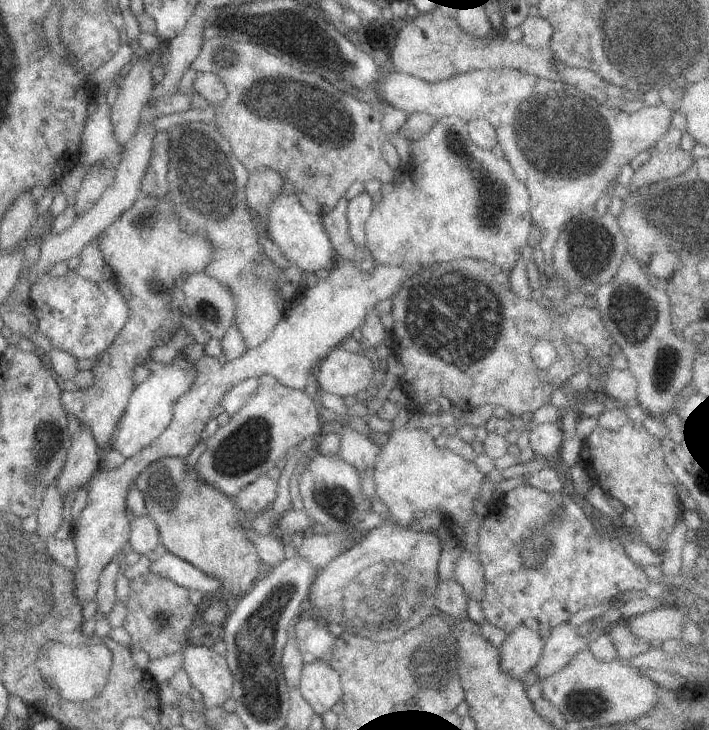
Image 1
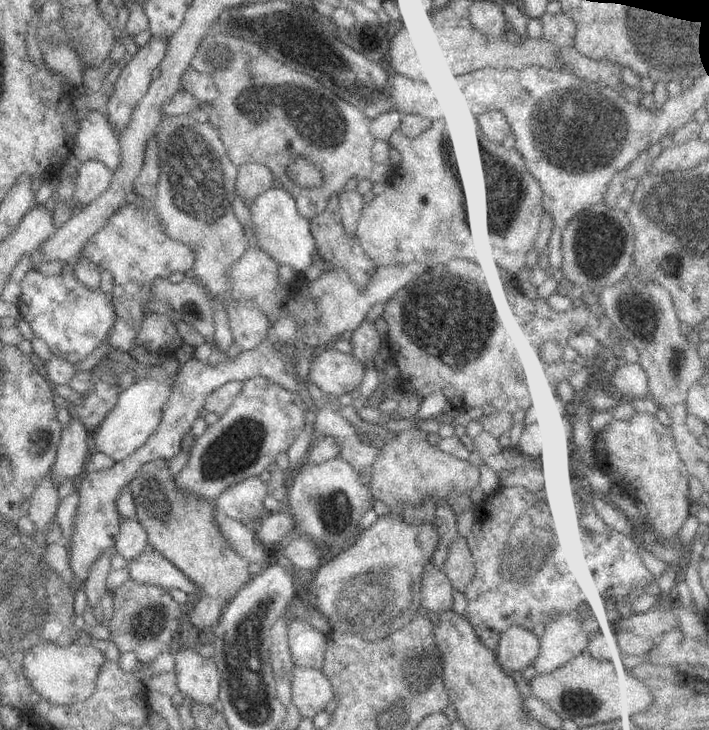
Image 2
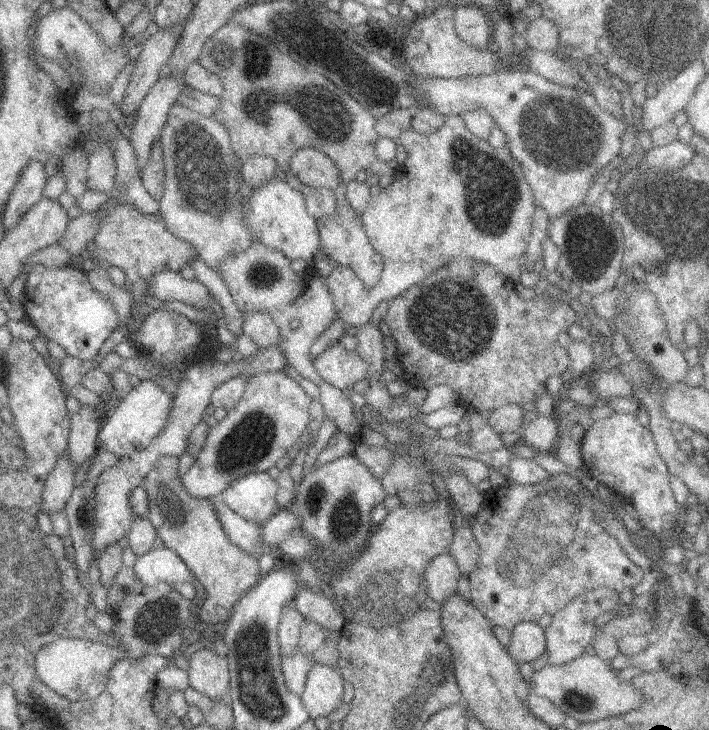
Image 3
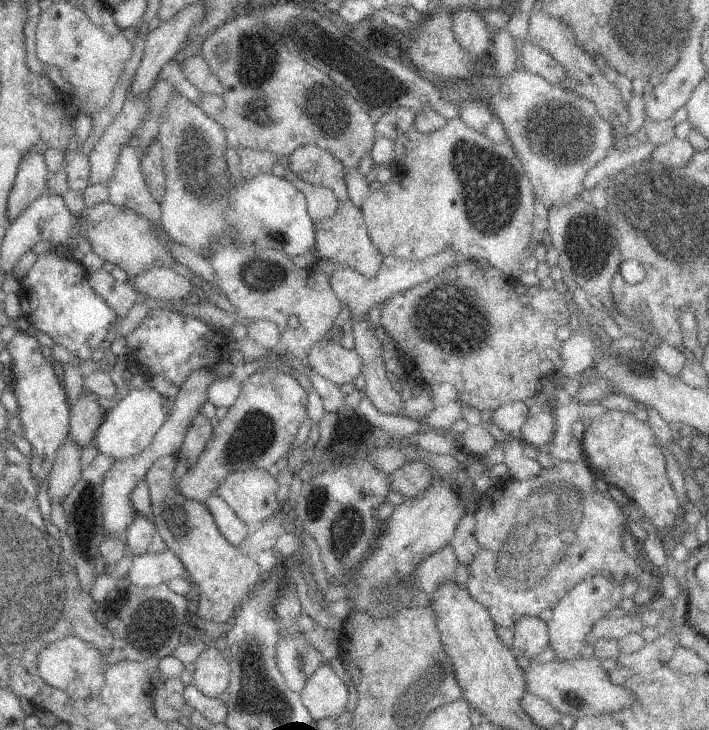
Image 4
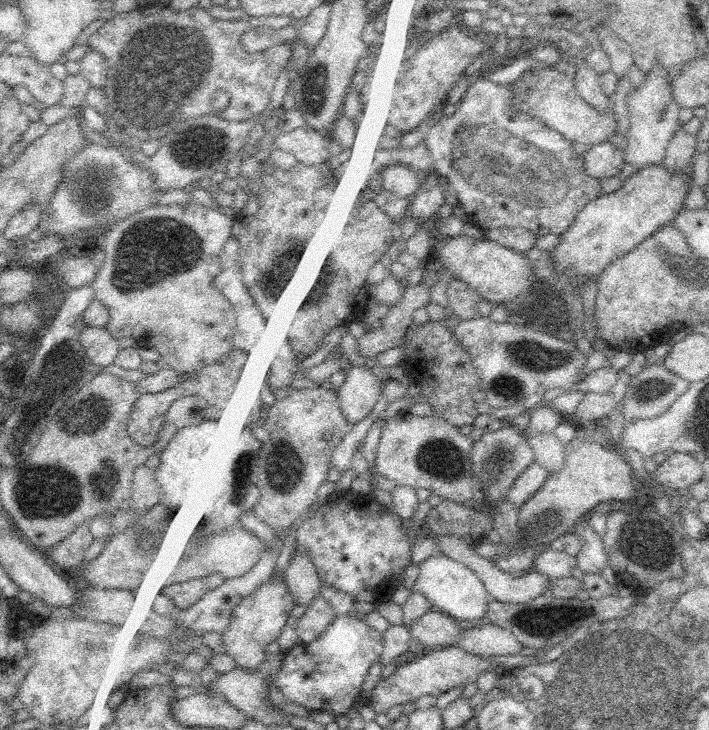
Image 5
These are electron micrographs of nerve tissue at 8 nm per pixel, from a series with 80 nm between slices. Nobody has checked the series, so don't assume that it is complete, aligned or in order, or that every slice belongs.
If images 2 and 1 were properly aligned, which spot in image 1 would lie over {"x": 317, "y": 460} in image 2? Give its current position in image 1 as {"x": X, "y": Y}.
{"x": 325, "y": 458}

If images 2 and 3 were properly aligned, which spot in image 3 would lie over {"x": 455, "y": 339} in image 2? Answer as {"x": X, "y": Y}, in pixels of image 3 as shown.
{"x": 459, "y": 338}

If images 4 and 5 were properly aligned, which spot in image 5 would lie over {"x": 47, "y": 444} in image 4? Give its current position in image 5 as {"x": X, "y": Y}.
{"x": 479, "y": 665}

